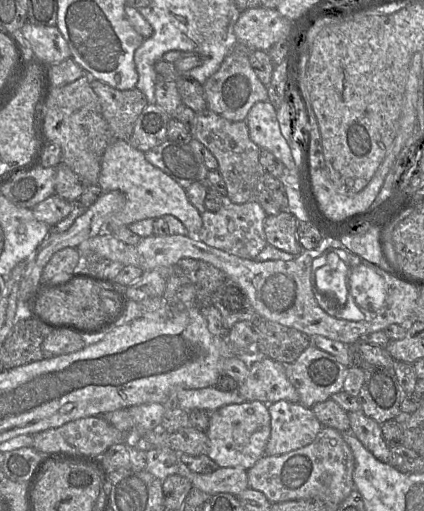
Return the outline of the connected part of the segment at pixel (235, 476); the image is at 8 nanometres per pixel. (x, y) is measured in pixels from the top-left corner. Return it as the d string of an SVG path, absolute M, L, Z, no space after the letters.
M178 456L177 474L187 478L192 487L209 495L230 493L239 495L249 488L247 470L236 467L218 467L209 474L197 474L190 471Z

